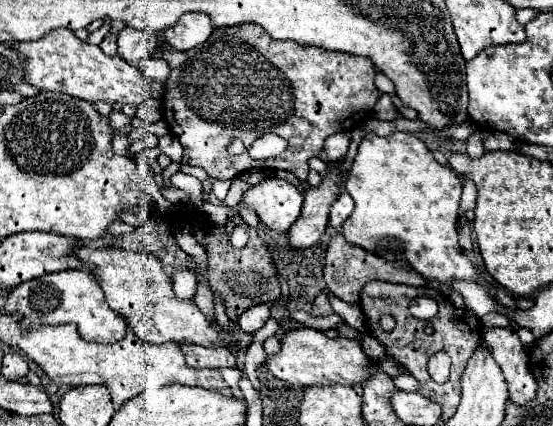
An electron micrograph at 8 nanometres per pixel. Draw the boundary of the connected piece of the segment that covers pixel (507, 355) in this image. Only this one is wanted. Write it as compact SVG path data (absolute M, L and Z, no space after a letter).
M485 328L485 342L505 374L511 394L509 400L515 406L525 406L531 402L537 394L537 382L531 374L527 352L523 350L515 328Z

